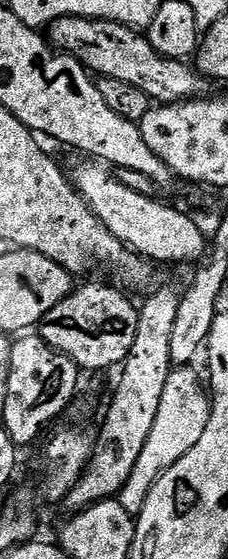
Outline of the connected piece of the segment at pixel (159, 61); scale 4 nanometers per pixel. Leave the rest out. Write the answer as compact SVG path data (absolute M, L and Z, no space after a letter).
M59 17L49 26L49 41L56 50L79 60L92 74L141 87L141 91L145 91L145 95L149 95L155 103L199 99L208 92L208 78L192 66L191 70L187 61L174 61L160 55L146 35L129 25L116 21L94 21L91 17Z

